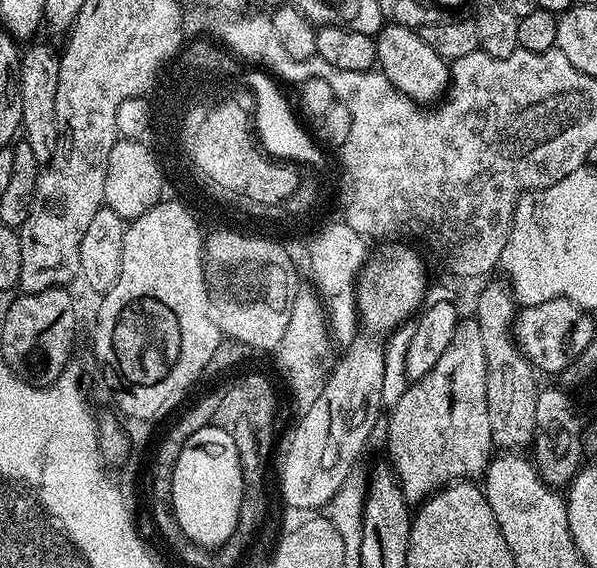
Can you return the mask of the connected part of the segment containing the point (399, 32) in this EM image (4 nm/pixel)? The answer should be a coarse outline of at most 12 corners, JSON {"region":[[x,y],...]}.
{"region":[[415,29],[375,35],[379,69],[400,93],[432,104],[449,63]]}

